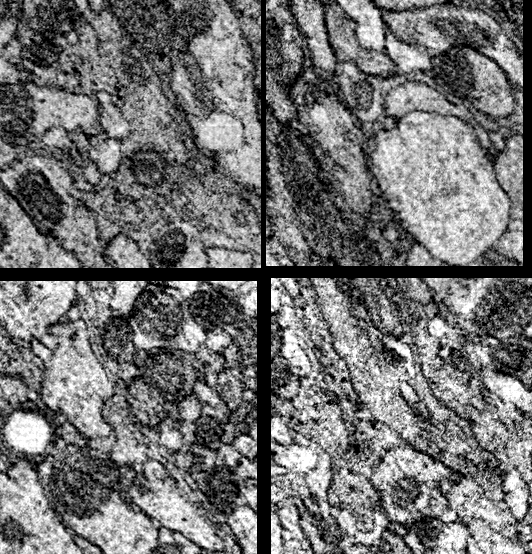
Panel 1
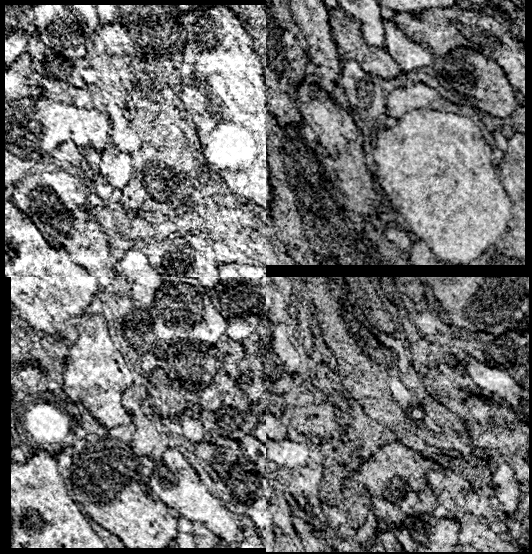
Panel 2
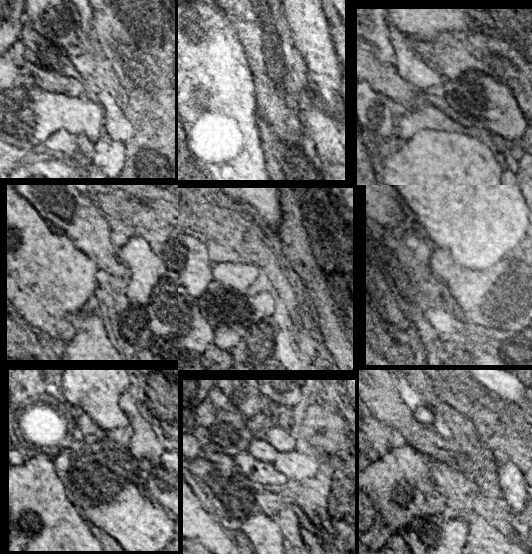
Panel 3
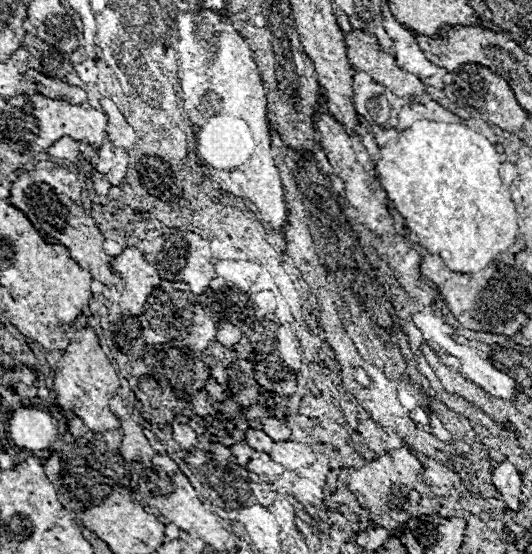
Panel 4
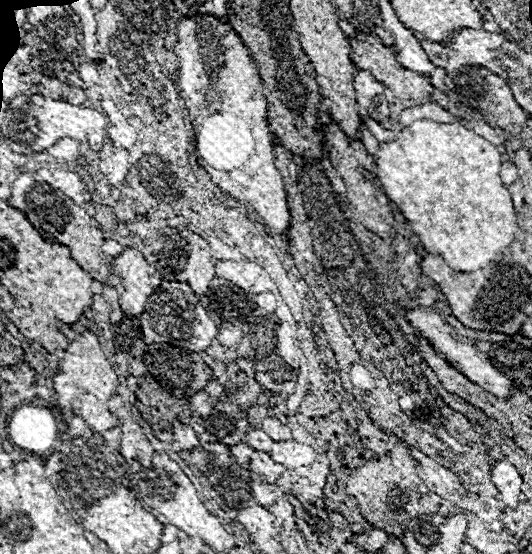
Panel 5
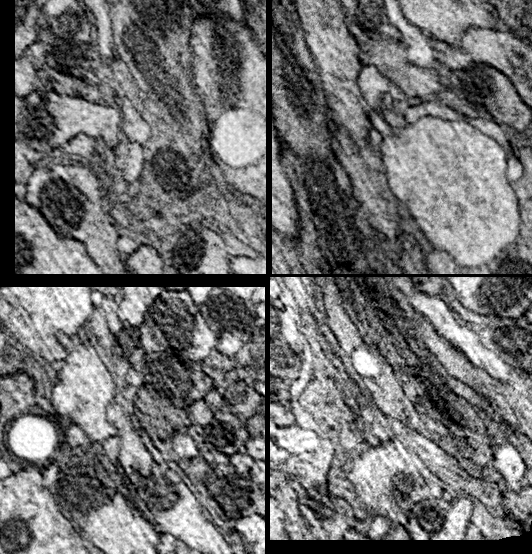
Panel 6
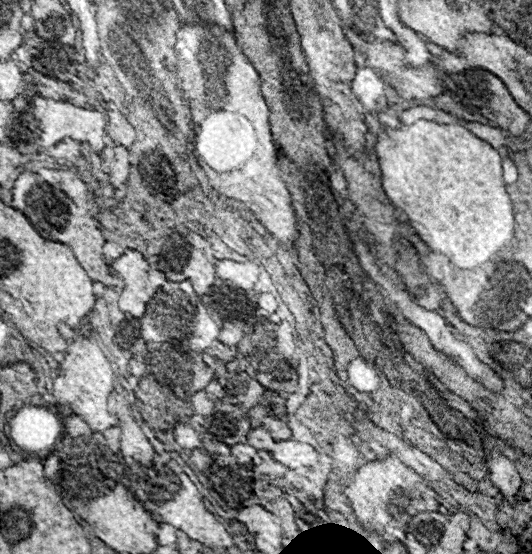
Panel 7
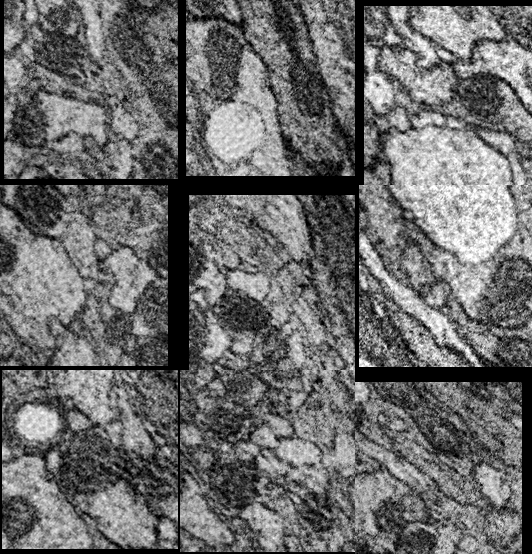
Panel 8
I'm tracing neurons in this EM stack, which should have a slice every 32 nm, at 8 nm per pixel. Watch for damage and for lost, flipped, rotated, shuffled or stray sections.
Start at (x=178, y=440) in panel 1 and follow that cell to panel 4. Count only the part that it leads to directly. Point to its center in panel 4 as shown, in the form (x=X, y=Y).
(x=187, y=439)

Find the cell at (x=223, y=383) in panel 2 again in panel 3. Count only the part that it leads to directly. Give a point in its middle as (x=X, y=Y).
(x=222, y=401)

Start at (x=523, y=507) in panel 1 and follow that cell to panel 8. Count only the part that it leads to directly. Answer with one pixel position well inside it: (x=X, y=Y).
(x=494, y=484)

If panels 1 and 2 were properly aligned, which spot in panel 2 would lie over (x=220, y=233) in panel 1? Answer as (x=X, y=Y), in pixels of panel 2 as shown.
(x=230, y=247)

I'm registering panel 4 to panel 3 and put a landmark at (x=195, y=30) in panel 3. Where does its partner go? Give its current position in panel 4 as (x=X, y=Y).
(x=205, y=35)

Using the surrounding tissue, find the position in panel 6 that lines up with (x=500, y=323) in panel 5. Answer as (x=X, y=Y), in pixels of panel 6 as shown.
(x=504, y=309)

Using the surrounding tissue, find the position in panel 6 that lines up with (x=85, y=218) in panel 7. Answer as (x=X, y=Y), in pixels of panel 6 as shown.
(x=99, y=214)

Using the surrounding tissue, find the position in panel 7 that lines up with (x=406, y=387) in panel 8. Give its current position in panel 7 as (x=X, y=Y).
(x=416, y=375)

